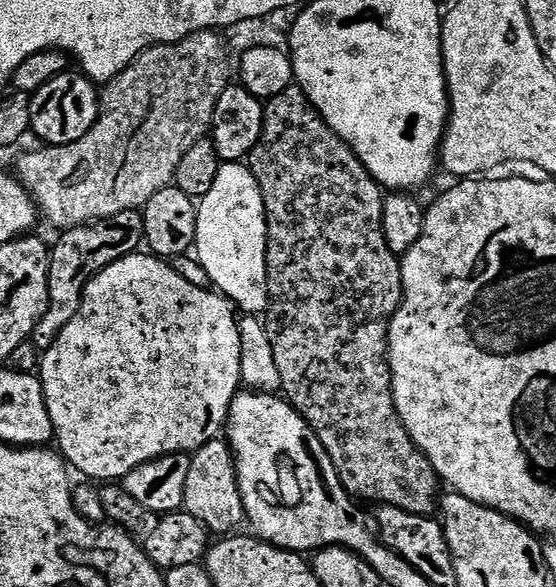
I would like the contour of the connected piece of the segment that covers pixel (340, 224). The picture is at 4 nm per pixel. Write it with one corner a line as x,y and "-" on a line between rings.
294,85
289,87
283,93
279,93
275,98
268,100
264,104
265,109
265,123
261,127
261,139
253,146
251,154
248,156
247,163
253,172
253,176
257,179
257,184
261,187
263,193
263,201
265,202
265,220
267,221
267,229
269,236
267,237
267,273
269,274
269,297
270,304
268,311
264,312
263,322
267,334
270,337
271,347
274,350
274,359
278,365
279,373
281,374
281,388
284,398
288,399
289,404
304,417
309,423
310,429
317,434
319,441
323,445
323,449
327,449
327,453
331,457
331,465
335,465
335,473
339,477
339,481
344,485
346,491
353,496
354,500
362,501
361,499
370,499
373,505
381,504
386,507
398,507
412,515
427,515
432,516
435,508
439,503
439,480
437,472
434,471
433,466
429,464
429,459
421,450
413,444
413,438
407,433
407,429
403,425
403,421
397,416
397,410
393,404
393,375
389,372
389,321
397,312
398,307
401,306
403,292
401,290
401,259
399,255
392,251
388,245
388,241
384,237
384,221
381,217
381,208
383,202
383,188
381,184
376,183
369,175
369,170
357,160
357,154
345,144
342,139
333,132
321,119
321,116
313,110
312,103
305,97
304,91
300,87

